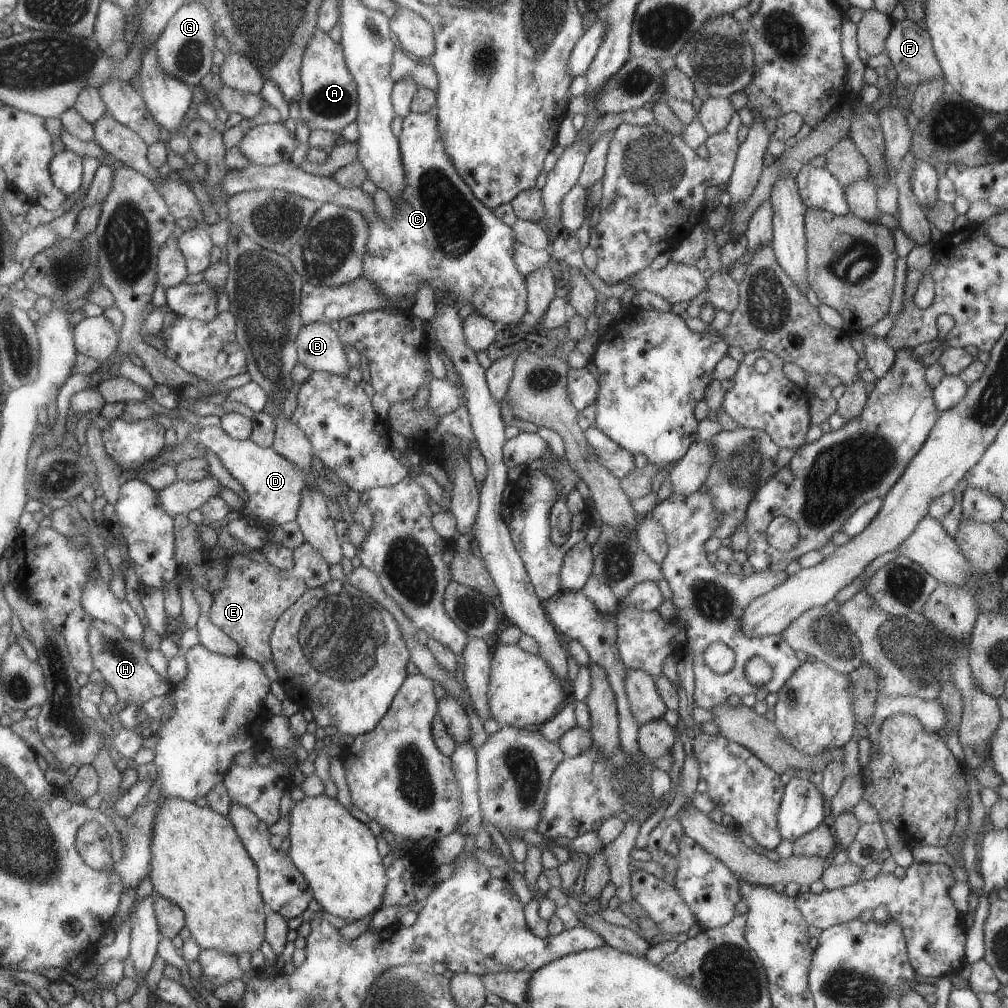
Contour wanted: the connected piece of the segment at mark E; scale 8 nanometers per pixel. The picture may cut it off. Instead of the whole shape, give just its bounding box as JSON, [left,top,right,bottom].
[207,541,329,666]

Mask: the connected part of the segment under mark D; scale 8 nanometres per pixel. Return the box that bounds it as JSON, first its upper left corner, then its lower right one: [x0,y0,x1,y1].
[196,425,347,524]

